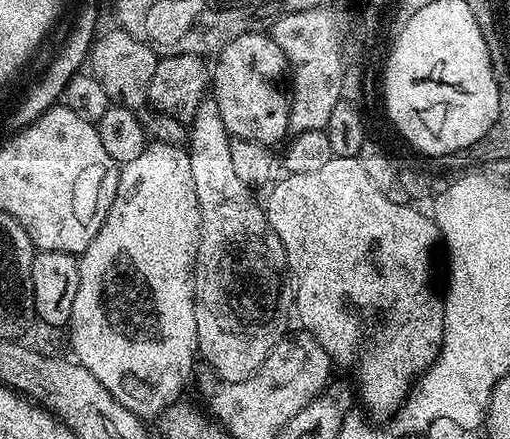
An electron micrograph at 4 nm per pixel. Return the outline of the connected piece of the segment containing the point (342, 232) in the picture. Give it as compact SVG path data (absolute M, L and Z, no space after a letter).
M334 157L315 173L286 174L284 178L281 180L278 178L268 188L269 196L263 199L263 206L267 221L273 232L279 237L285 250L285 260L289 263L289 274L295 292L296 318L297 315L301 318L302 325L300 326L326 350L329 358L338 368L339 366L349 367L353 363L353 371L357 374L355 391L359 396L359 403L370 411L368 414L374 420L385 418L388 420L400 411L405 403L405 398L413 390L417 380L437 360L437 355L441 352L441 342L445 340L445 304L439 291L433 288L433 246L436 243L438 246L439 243L437 225L426 212L424 215L423 212L416 211L409 203L387 201L387 197L383 197L383 193L379 193L379 189L375 189L371 177L367 177L363 165L356 158Z

